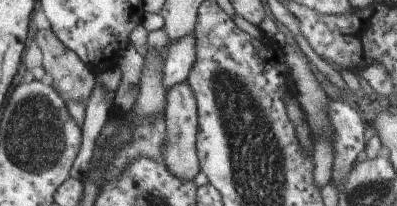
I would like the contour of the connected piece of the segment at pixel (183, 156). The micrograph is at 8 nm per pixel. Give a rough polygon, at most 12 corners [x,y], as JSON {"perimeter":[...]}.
{"perimeter":[[188,81],[167,90],[162,163],[178,178],[200,170],[198,115]]}

